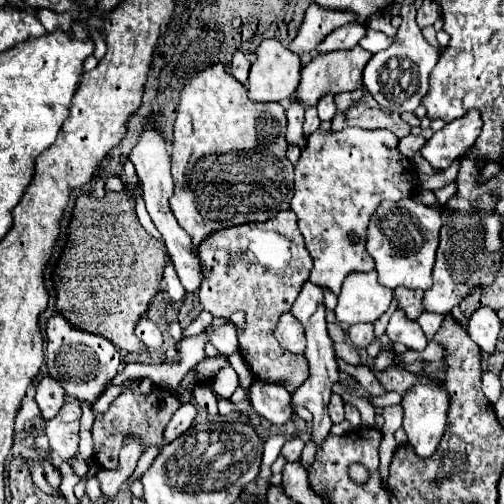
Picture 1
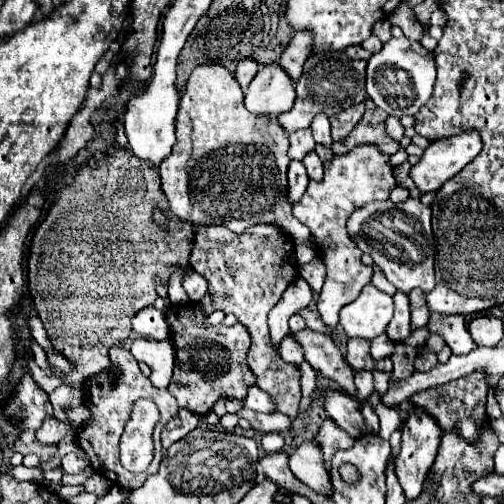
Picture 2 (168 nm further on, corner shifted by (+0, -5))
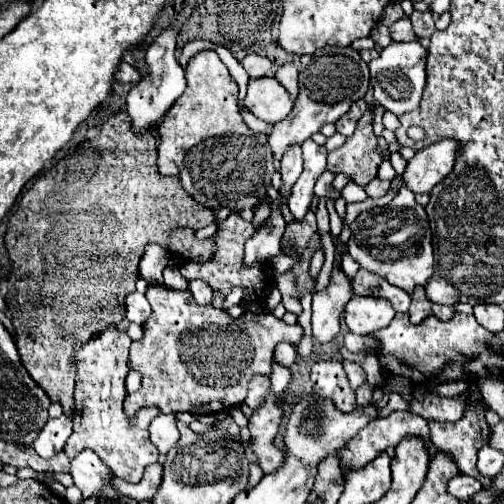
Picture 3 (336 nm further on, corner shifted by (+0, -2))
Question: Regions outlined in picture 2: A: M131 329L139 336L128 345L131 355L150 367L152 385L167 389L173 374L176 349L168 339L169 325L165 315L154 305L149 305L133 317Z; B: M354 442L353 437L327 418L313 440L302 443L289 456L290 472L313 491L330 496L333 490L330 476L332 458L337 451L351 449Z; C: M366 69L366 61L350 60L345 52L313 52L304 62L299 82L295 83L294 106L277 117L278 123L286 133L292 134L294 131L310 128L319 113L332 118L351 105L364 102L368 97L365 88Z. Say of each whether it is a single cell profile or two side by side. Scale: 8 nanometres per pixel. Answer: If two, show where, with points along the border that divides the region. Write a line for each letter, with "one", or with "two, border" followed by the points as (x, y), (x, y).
A: two, border (139, 338), (153, 339), (167, 339)
B: two, border (313, 439), (314, 444), (321, 453), (325, 471), (329, 475)
C: one

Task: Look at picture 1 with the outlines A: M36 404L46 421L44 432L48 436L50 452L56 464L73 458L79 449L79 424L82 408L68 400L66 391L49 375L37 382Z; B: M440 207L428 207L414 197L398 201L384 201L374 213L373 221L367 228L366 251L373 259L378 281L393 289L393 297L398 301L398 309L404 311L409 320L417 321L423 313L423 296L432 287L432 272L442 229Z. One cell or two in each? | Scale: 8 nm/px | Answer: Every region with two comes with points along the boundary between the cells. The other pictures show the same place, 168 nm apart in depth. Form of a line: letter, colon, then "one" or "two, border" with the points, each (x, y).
A: two, border (67, 399), (56, 414), (50, 419), (45, 420)
B: two, border (393, 289), (396, 286), (403, 286), (424, 291)

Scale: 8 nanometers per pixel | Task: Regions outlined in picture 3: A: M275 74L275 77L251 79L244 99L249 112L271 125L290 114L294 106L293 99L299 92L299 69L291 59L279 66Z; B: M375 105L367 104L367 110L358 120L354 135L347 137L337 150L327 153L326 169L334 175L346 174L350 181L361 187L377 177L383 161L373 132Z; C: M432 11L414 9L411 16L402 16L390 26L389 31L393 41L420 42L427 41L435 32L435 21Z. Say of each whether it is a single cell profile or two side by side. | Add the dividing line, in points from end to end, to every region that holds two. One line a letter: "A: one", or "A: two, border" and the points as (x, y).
A: two, border (275, 77), (284, 88), (293, 98)
B: one
C: two, border (410, 17), (411, 27), (421, 40)

